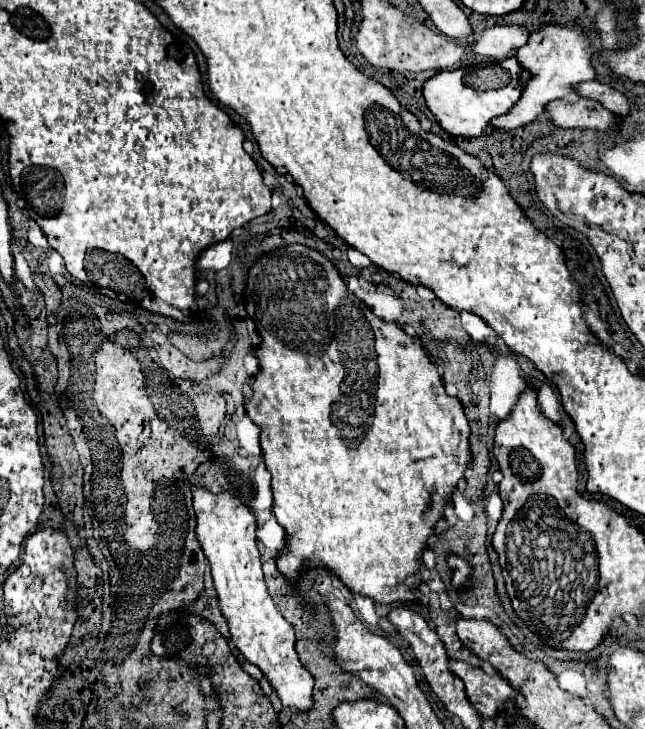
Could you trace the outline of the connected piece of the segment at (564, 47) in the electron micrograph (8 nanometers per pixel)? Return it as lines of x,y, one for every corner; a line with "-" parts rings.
577,22
567,24
567,26
559,26
559,24
541,26
539,32
533,32
529,36
527,44
517,52
519,66
523,66
523,70
527,70
531,74
527,86
523,88
523,94
509,112
493,118
491,126
499,132
509,132
509,130
515,130
519,126
527,126
529,122
533,122
543,112
545,104
549,104
551,100
579,98
575,94
573,86
595,78
595,70
591,66
591,56
593,56
591,40

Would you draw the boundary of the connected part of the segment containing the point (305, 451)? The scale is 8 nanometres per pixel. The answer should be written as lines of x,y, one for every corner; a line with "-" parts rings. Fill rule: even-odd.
291,244
291,246
279,248
277,252
261,256
261,260
255,262
249,270
245,302
247,302
247,314
251,316
259,336
263,338
261,346
255,348
255,356
259,360
261,372
251,380
253,396
247,398
247,414
257,426
261,426
263,460
271,474
271,490
275,498
273,514
277,522
285,528
285,548
277,556
277,570
291,586
295,586
303,570
329,568
341,578
341,582
351,592
367,596
377,604
419,602
417,596
413,596
413,590
425,582
419,578
419,560
427,548
427,538
433,534
435,524
443,518
443,510
451,502
453,494
457,492
457,484
471,462
471,450
469,450
471,428
461,402
457,398
447,396
441,376
433,360
425,354
421,340
415,336
409,336
395,322
383,322
381,318
377,318
355,294
347,292
347,284
335,270
333,262
329,262
323,254
307,246
-
433,508
439,518
429,518
429,524
425,524
425,512

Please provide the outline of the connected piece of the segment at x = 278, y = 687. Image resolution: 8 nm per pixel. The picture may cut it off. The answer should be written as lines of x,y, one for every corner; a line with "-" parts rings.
193,486
193,506
197,514
197,538
211,564
219,608
229,622
231,642
249,664
261,668
269,684
275,688
279,700
287,708
299,712
311,710
313,676
299,662
299,656
295,652
293,626
281,616
267,592
255,538
255,516
239,498
227,492
211,494
201,486

